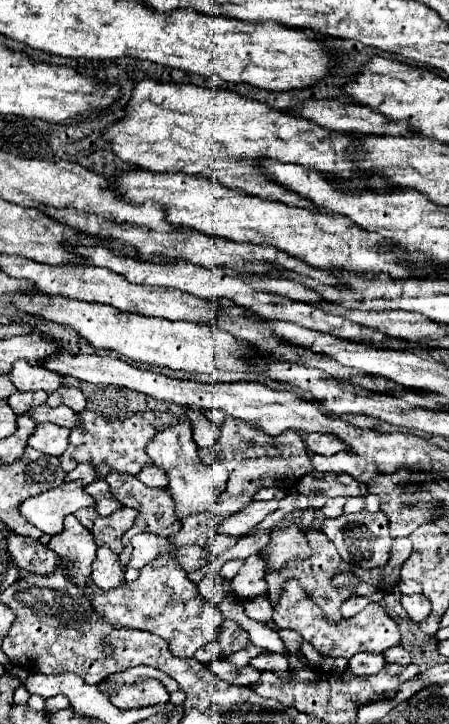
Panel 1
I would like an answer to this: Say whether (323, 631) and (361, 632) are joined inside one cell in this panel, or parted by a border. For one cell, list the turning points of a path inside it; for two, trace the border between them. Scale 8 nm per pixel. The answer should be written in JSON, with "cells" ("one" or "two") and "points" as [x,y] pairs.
{"cells":"one","points":[[342,639]]}

